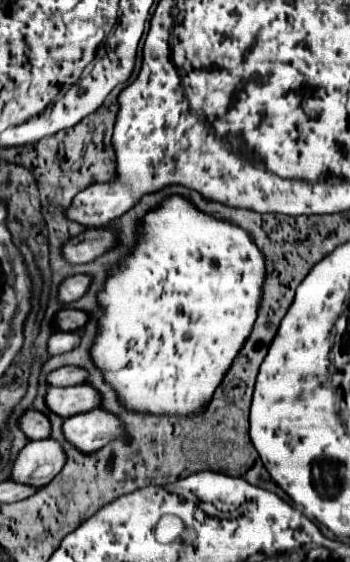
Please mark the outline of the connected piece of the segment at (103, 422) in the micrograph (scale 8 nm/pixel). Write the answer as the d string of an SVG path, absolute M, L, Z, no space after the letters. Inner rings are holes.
M92 409L68 417L62 425L62 433L66 441L72 443L78 451L92 453L106 445L110 439L122 435L122 429L114 415L102 409Z

